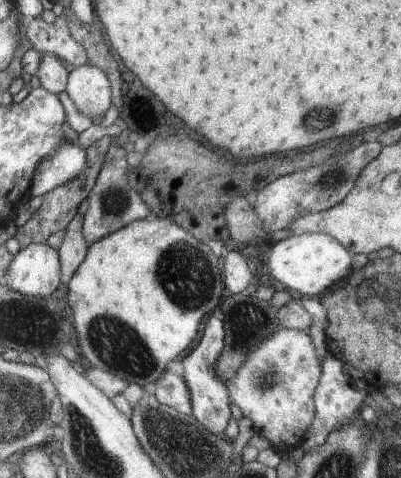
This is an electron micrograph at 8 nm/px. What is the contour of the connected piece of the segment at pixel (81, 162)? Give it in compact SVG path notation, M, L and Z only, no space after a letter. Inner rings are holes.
M66 145L64 149L56 151L54 159L48 159L38 167L38 173L34 177L34 185L30 189L28 199L40 195L48 195L58 187L64 187L66 183L74 181L88 169L90 159L86 159L86 149L80 145Z

